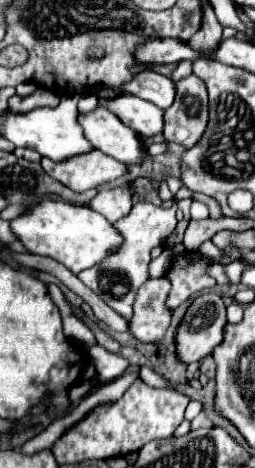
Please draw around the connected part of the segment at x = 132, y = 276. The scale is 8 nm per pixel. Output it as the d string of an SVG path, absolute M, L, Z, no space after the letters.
M146 201L134 203L132 211L114 223L118 233L122 235L122 243L108 255L106 261L100 261L98 265L78 273L78 279L94 293L98 293L98 297L102 297L102 301L106 301L106 305L116 309L124 319L130 319L132 315L132 301L136 289L144 281L148 281L148 263L150 263L152 247L164 245L168 235L176 229L174 215L176 215L176 207L164 209L160 205L146 203Z

